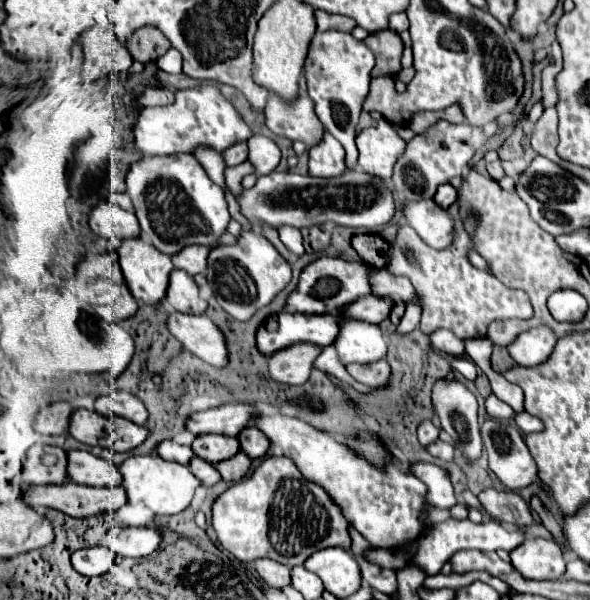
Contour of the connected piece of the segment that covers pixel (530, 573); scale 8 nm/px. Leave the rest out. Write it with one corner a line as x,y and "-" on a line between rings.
526,539
510,557
514,569
526,579
560,579
566,571
566,561
554,541

